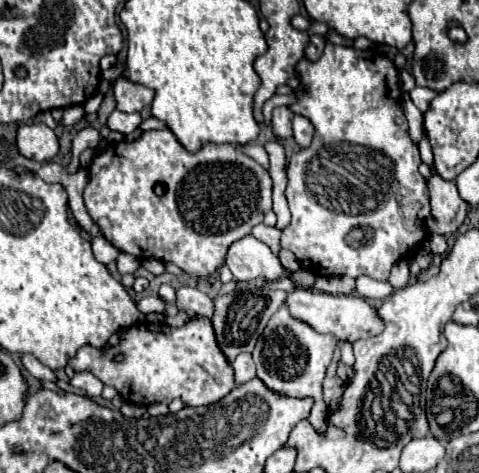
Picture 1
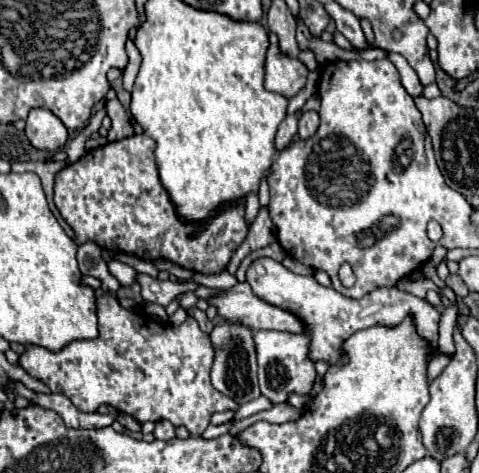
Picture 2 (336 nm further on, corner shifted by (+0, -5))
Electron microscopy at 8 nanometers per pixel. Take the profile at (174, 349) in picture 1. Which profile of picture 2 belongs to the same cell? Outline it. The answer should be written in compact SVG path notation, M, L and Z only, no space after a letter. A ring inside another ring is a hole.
M100 294L96 298L96 314L100 334L94 340L74 340L66 344L62 350L52 352L42 346L26 346L24 354L20 354L18 364L36 380L44 382L54 394L64 394L72 400L72 404L80 412L96 412L100 404L114 406L122 414L130 414L140 424L142 422L158 422L170 420L174 426L186 426L192 436L200 436L214 412L238 410L240 404L220 394L210 382L210 368L214 360L214 346L210 336L204 334L196 322L196 318L188 316L184 324L158 324L150 320L146 314L138 314L120 306L120 302L112 294Z

